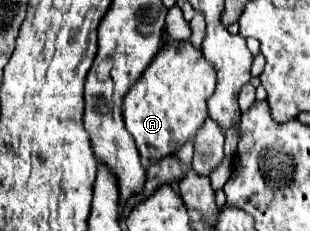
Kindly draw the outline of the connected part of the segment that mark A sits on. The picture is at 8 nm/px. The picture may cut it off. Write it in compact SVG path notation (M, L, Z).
M188 40L172 42L160 48L152 64L146 68L142 78L126 94L122 116L126 130L132 134L136 148L146 160L162 160L178 152L180 146L194 140L204 120L208 118L206 100L216 90L216 72L212 64L192 48Z

